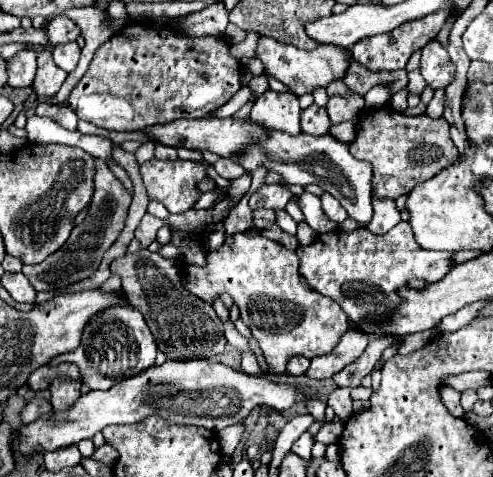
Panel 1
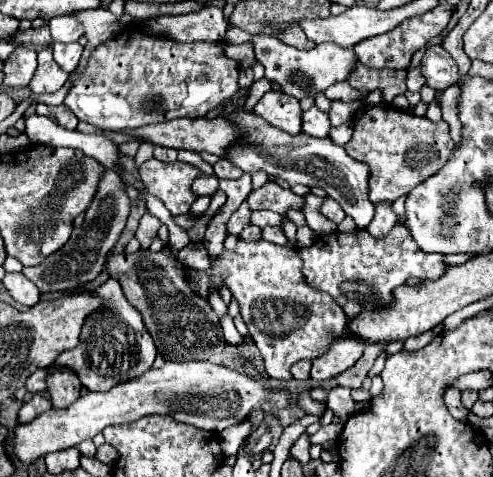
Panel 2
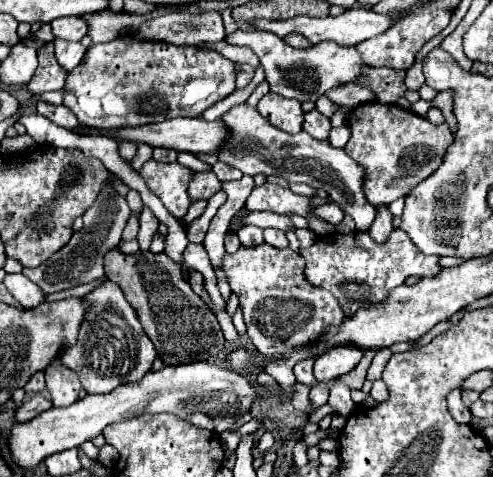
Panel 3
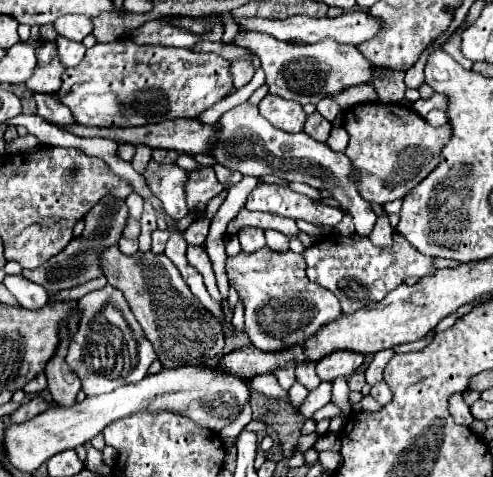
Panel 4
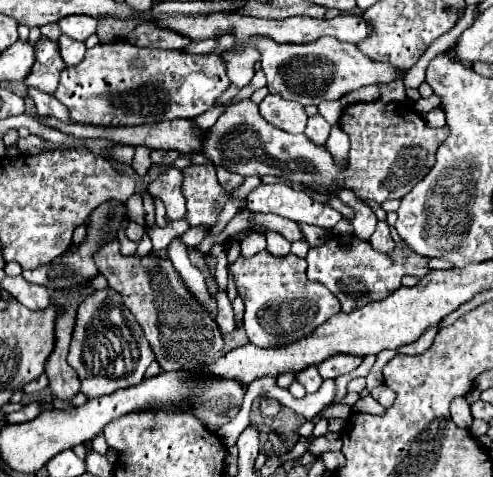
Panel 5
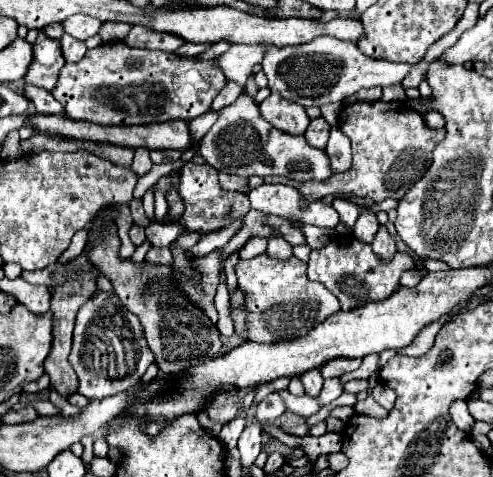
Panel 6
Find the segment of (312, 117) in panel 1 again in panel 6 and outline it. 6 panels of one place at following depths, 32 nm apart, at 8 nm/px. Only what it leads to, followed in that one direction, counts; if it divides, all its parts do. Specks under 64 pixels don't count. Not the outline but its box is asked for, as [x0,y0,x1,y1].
[306,116,330,148]

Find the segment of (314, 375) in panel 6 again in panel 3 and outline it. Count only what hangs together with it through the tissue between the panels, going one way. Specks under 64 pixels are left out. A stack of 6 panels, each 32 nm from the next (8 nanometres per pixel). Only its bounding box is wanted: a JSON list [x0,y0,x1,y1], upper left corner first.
[294,358,316,386]

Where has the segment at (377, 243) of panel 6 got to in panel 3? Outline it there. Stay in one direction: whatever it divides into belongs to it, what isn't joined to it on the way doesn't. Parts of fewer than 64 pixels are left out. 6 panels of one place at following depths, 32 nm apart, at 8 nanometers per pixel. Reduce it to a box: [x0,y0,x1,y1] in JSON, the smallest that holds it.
[368,204,394,242]

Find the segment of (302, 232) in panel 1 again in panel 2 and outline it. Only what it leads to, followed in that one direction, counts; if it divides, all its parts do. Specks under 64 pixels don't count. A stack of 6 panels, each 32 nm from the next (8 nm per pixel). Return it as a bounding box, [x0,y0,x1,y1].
[296,226,317,248]

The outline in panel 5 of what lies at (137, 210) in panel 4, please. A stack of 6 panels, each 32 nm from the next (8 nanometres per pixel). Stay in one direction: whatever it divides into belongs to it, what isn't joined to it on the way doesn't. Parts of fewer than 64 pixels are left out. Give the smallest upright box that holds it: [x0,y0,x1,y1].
[125,195,144,225]

